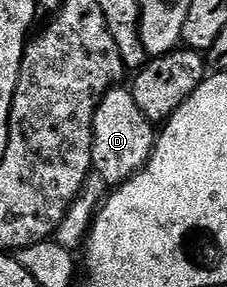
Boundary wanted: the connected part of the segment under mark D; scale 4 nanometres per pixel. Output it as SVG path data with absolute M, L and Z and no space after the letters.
M127 87L109 89L95 111L93 124L93 172L97 173L106 186L116 187L130 181L141 170L153 154L158 130L154 122L143 115L135 102L132 90Z

